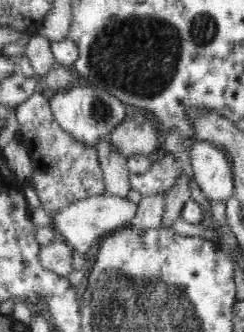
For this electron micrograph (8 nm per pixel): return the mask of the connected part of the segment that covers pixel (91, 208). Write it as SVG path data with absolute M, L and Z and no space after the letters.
M104 193L98 196L86 197L80 201L72 201L70 205L63 206L54 214L54 227L56 231L70 243L70 247L74 249L72 256L73 272L84 269L85 253L92 246L92 243L100 237L104 237L106 233L112 233L114 229L122 229L124 225L130 225L136 215L138 204L130 202L127 198L113 196Z

